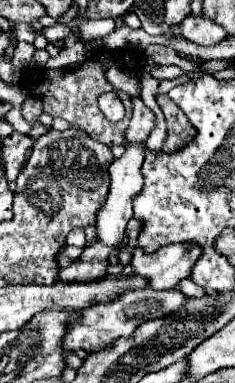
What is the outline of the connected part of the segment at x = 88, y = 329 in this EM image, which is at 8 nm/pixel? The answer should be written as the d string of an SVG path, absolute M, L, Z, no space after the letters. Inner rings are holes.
M134 290L124 294L122 298L110 302L110 304L96 304L90 306L82 312L78 312L76 320L70 320L70 328L64 334L64 350L68 352L76 352L76 350L86 350L86 352L94 352L100 350L104 346L108 346L110 342L114 342L120 336L130 336L138 324L152 320L152 318L162 318L174 310L178 310L182 304L186 302L186 296L180 294L178 290Z

